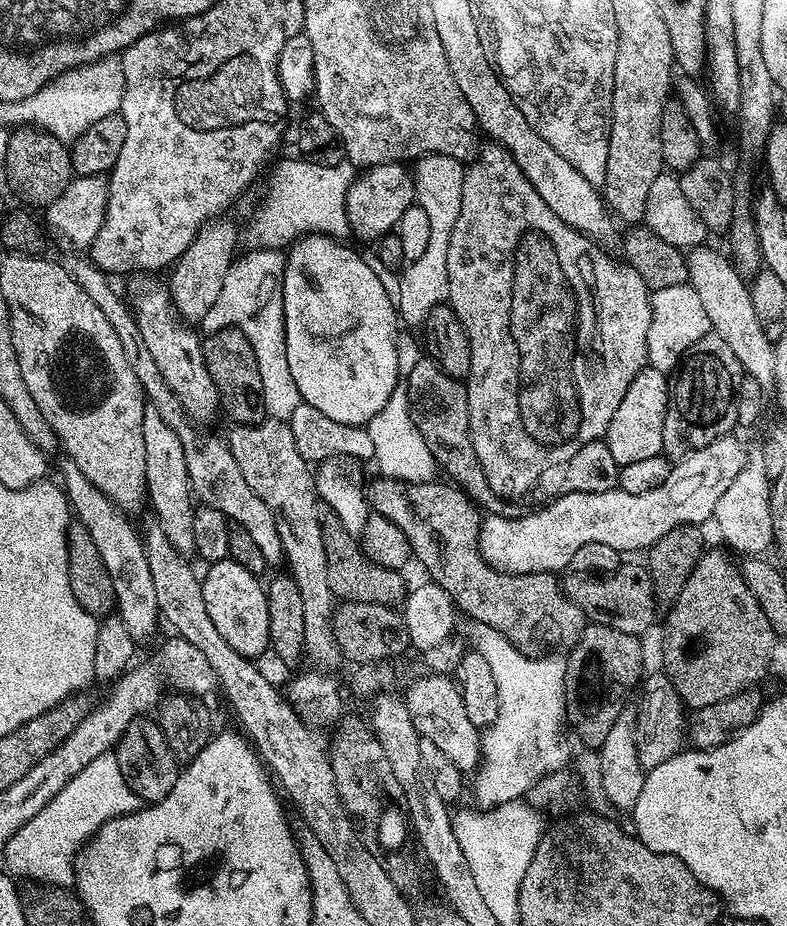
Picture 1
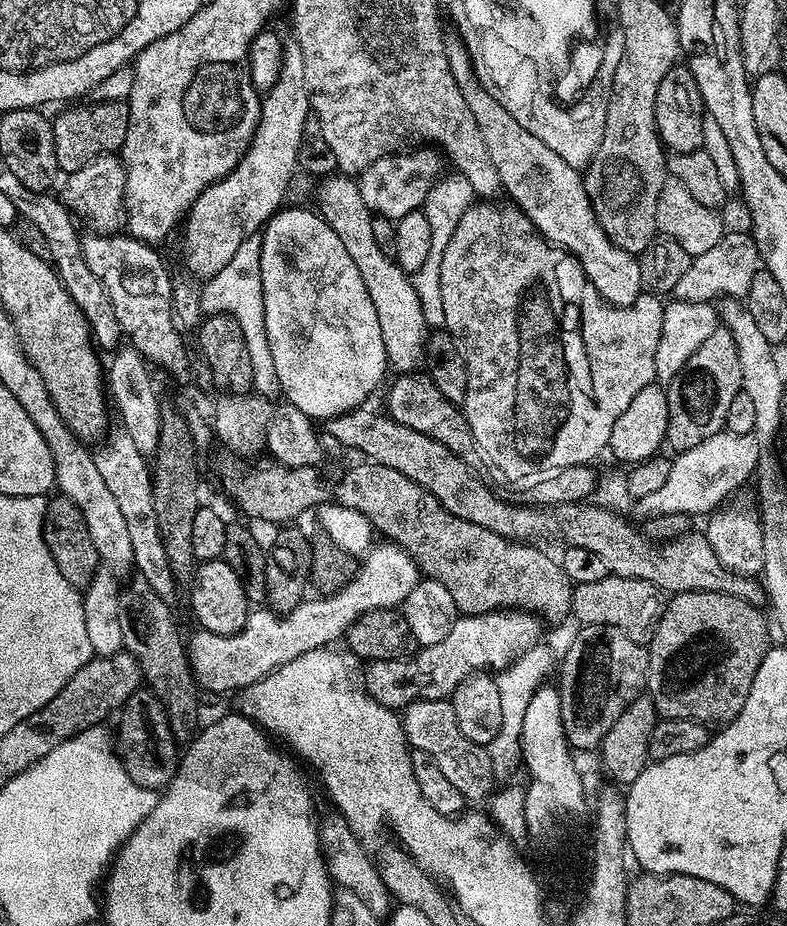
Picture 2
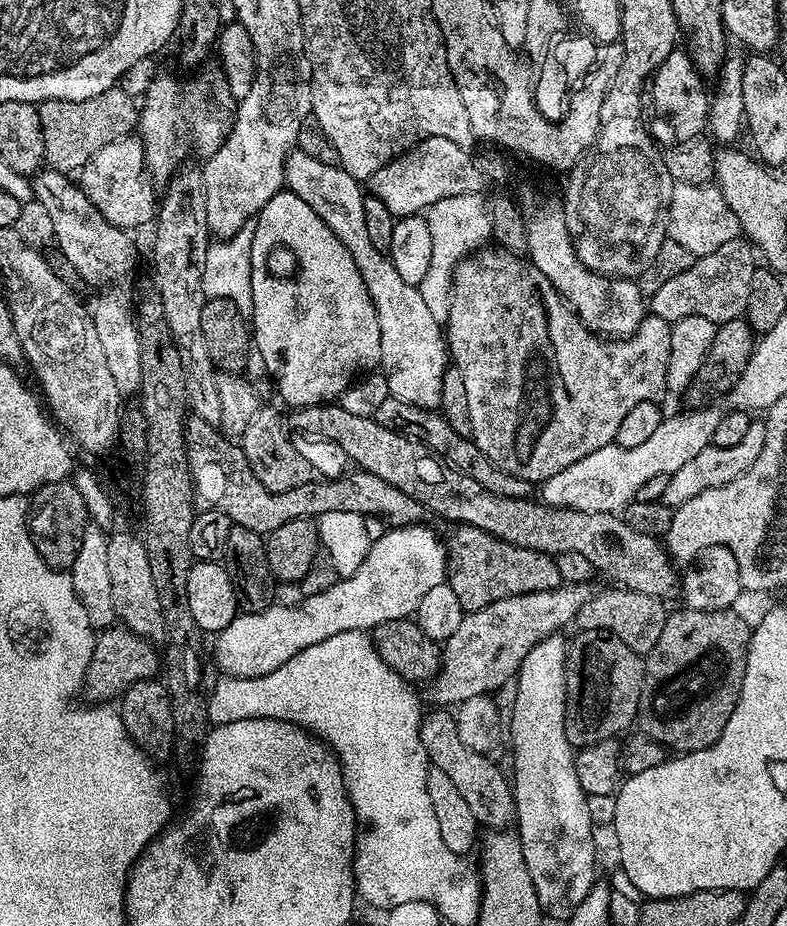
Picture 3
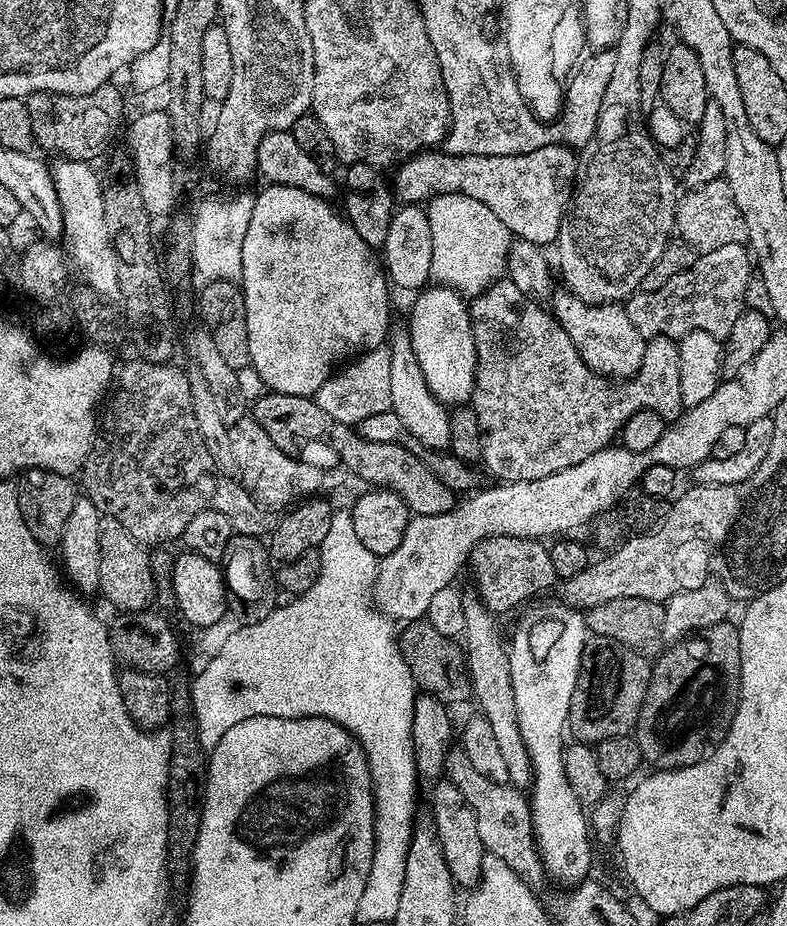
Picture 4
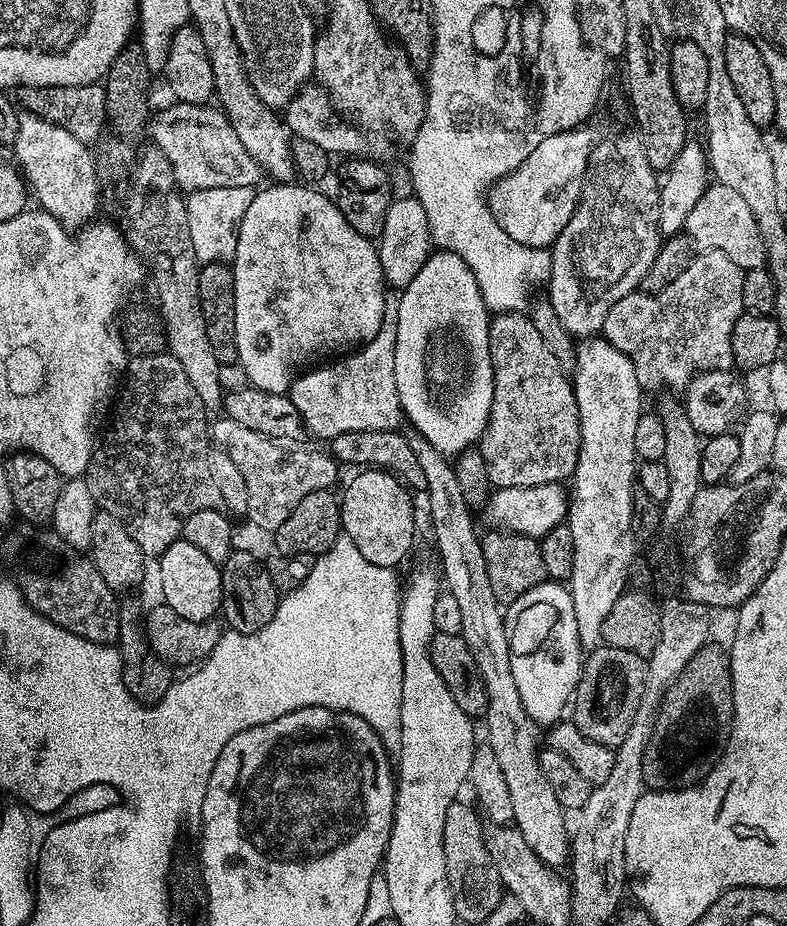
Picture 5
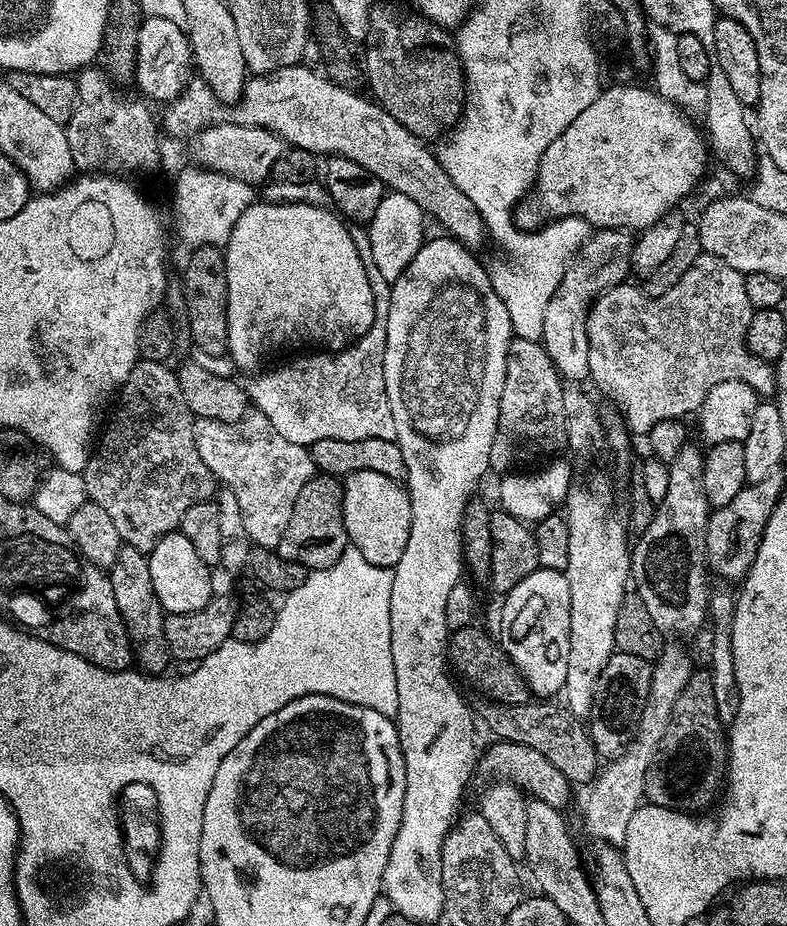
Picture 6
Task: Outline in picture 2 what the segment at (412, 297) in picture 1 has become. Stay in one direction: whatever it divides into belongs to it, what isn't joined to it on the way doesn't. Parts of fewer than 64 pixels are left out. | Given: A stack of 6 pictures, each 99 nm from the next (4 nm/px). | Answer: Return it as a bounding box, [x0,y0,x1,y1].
[412,172,476,326]

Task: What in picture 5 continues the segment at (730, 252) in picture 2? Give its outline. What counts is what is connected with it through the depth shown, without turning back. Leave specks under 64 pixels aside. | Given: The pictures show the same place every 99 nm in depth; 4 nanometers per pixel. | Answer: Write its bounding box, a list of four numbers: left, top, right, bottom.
[602,250,745,390]

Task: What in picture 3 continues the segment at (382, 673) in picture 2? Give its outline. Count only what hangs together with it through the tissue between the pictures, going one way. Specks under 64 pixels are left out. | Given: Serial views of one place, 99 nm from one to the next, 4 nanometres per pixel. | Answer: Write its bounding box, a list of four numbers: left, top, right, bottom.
[427,583,593,706]

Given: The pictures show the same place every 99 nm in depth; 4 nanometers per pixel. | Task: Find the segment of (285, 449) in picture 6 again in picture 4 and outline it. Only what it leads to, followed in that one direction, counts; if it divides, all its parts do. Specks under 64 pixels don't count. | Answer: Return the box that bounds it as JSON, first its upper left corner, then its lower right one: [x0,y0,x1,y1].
[228,418,346,510]

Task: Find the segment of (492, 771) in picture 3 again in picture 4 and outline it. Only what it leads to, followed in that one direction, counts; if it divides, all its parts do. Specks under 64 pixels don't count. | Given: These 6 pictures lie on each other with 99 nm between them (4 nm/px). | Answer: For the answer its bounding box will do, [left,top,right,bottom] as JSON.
[446,750,545,886]

